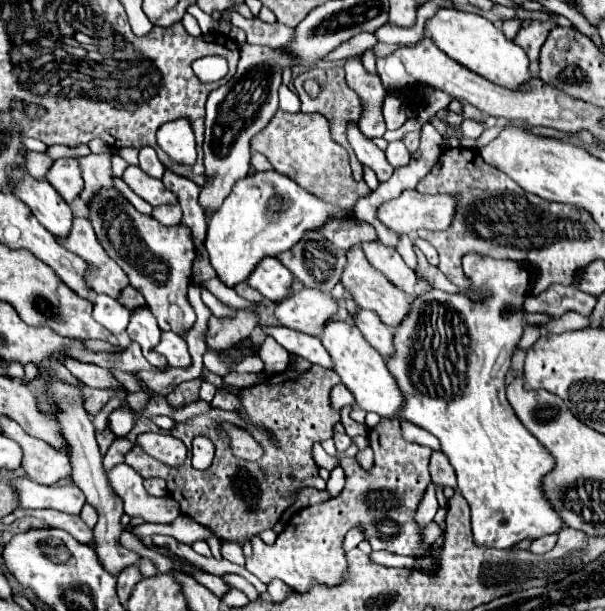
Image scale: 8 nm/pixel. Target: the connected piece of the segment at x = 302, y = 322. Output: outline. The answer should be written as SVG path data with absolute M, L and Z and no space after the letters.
M300 289L286 297L282 305L276 305L276 317L280 325L314 337L320 337L324 325L332 321L336 313L336 299L316 289Z

